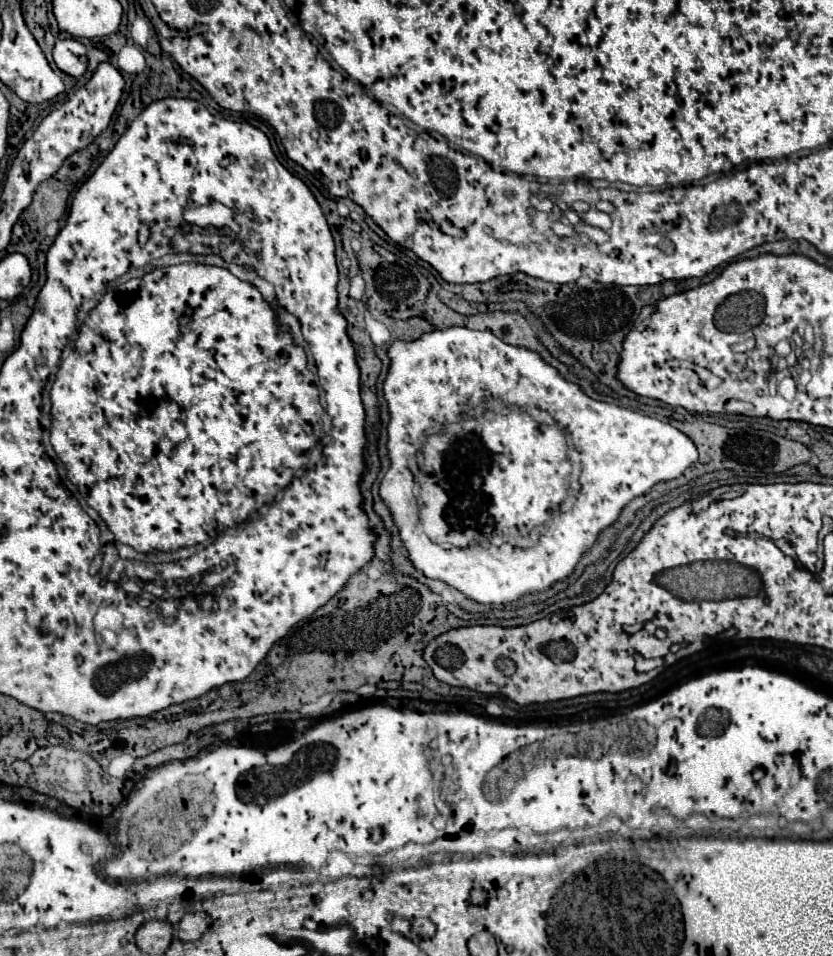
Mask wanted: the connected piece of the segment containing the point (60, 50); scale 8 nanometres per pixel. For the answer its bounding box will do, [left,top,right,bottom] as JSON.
[54,37,88,77]

